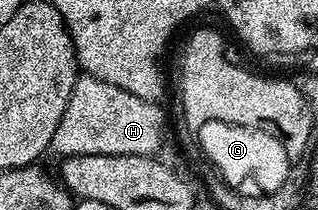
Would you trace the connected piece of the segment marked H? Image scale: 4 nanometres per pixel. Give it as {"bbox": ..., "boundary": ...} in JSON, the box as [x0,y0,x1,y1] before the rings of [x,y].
{"bbox":[51,74,164,158],"boundary":[[[83,74],[77,78],[66,113],[62,115],[58,128],[54,131],[54,137],[51,138],[51,150],[63,158],[82,155],[155,156],[164,133],[164,113],[159,107],[160,105],[153,100],[135,97],[124,89],[110,85],[109,82]]]}

